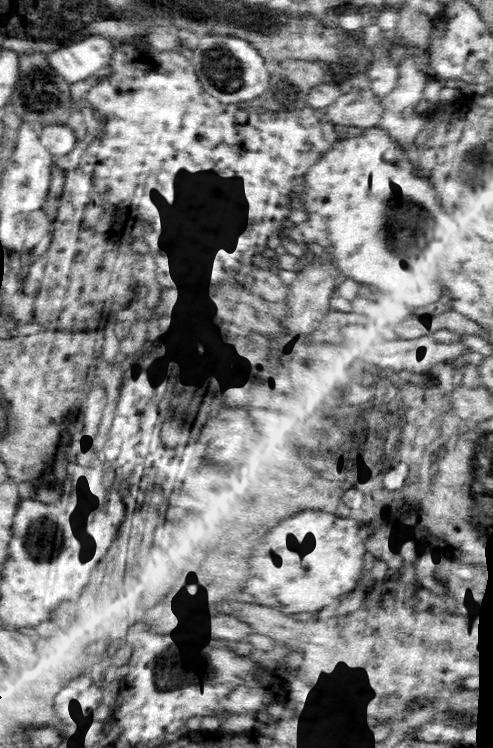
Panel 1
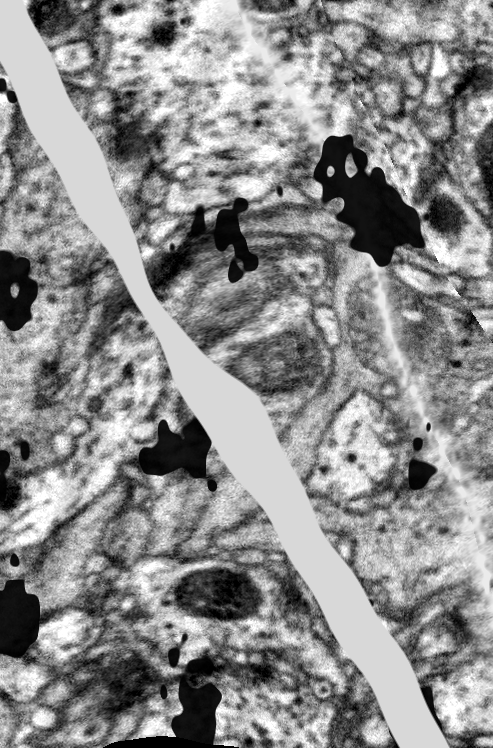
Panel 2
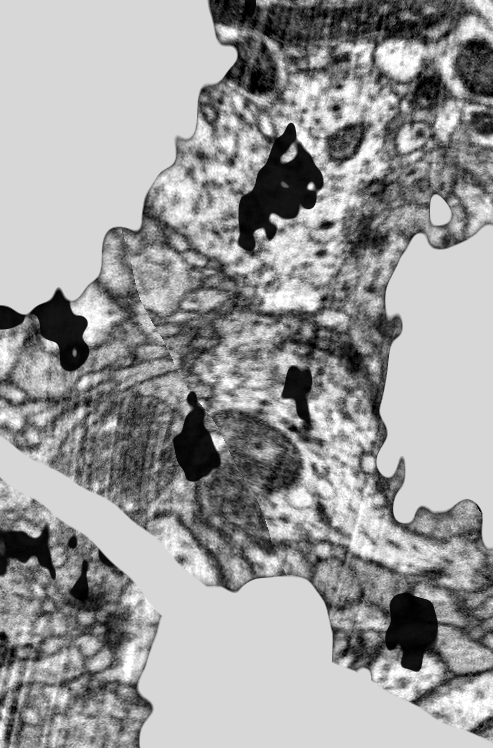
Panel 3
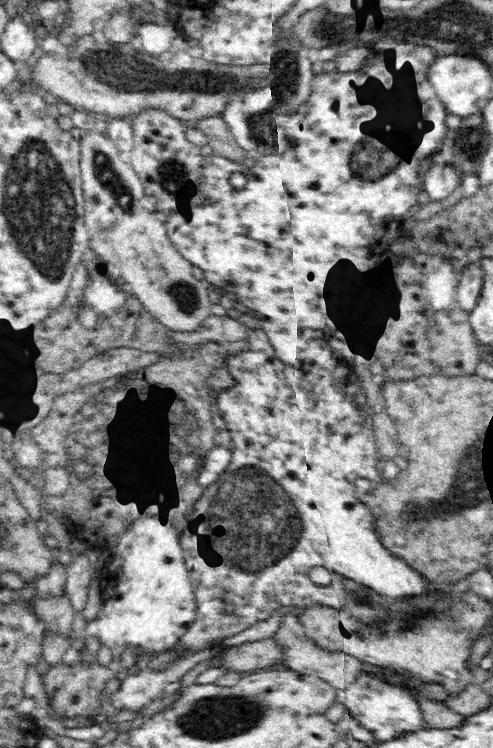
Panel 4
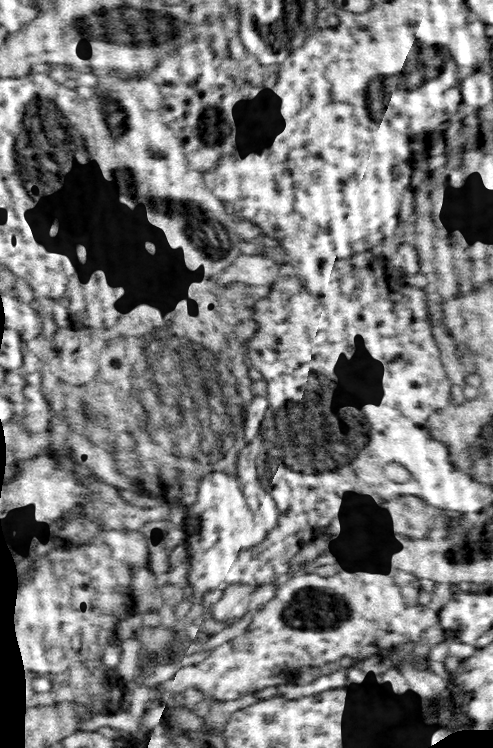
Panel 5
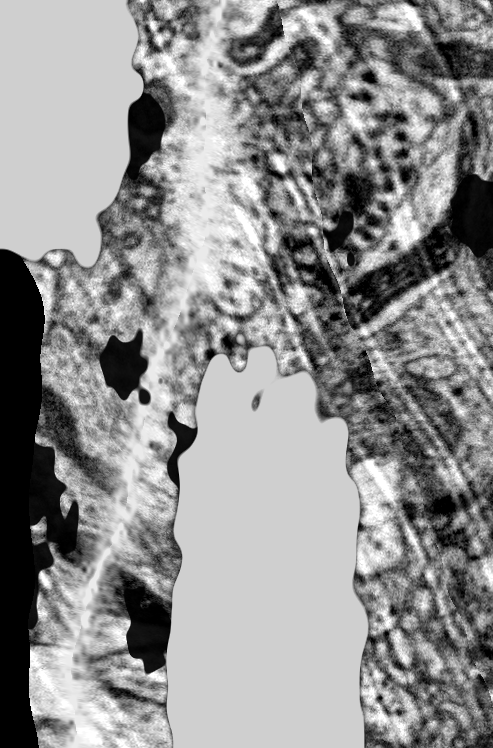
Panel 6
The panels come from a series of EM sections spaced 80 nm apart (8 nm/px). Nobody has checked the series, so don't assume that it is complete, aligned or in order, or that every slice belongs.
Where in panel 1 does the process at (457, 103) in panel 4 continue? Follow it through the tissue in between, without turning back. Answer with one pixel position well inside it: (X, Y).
(85, 59)

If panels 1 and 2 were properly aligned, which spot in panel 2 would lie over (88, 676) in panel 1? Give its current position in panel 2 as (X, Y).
(78, 612)

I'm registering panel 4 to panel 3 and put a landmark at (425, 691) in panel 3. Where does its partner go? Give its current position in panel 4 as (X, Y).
(396, 735)

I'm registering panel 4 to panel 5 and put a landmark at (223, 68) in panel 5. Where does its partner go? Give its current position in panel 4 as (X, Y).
(192, 136)

